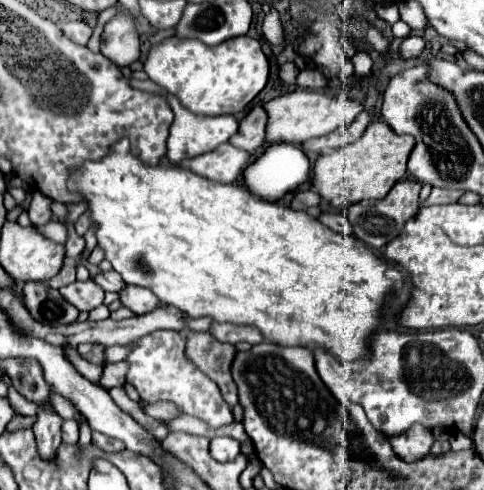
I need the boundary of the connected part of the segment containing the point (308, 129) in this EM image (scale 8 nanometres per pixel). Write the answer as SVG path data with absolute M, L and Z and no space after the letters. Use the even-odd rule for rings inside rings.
M302 88L266 102L264 108L268 112L268 126L266 126L268 144L272 142L302 144L310 138L326 136L338 126L348 126L350 122L354 122L354 118L364 110L362 102L350 99L344 90L336 96L330 96L324 90L302 90Z

